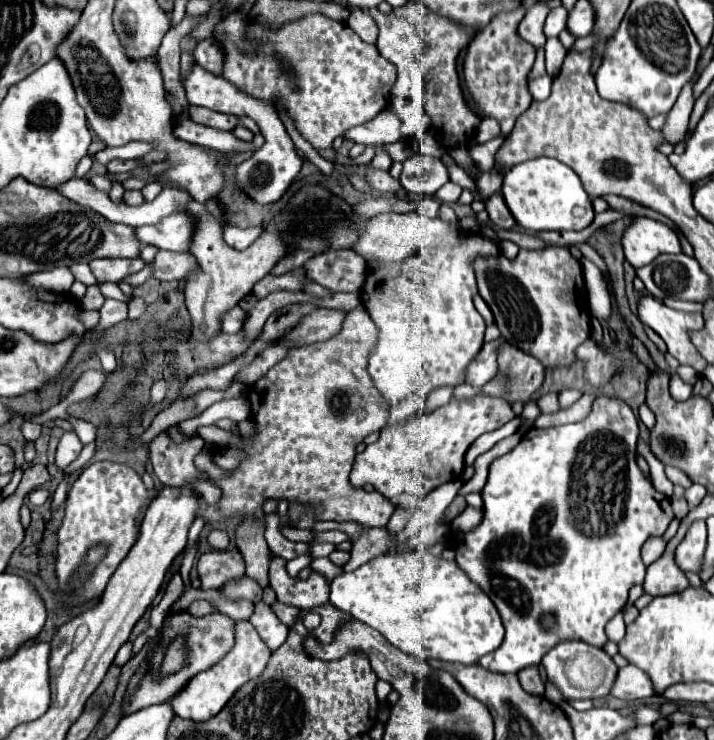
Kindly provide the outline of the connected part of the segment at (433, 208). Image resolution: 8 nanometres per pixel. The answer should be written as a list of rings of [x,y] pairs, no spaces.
[[[424,197],[419,201],[416,212],[428,218],[438,217],[438,211],[440,208],[440,203],[435,201],[435,199],[430,197]]]

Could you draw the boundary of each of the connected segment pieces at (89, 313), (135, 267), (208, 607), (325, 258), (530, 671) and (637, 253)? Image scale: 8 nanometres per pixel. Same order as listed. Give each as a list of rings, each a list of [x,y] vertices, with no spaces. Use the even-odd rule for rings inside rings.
[[[81,310],[81,312],[79,312],[79,322],[81,322],[87,330],[91,330],[91,328],[95,328],[95,326],[99,324],[99,312],[97,312],[97,310]]]
[[[97,258],[89,262],[93,276],[99,282],[121,282],[127,274],[135,274],[145,266],[143,260],[123,260],[123,258]]]
[[[197,600],[197,602],[193,602],[189,606],[189,614],[195,616],[195,618],[203,618],[203,616],[213,614],[213,612],[217,612],[217,608],[211,602],[207,602],[207,600]]]
[[[355,250],[313,256],[303,264],[303,268],[313,282],[333,292],[359,292],[367,274],[367,264]]]
[[[529,666],[529,668],[525,668],[525,670],[519,670],[517,676],[519,676],[519,682],[521,682],[521,686],[523,686],[525,692],[535,694],[535,696],[543,696],[545,686],[543,686],[543,682],[541,682],[541,678],[539,678],[537,666]]]
[[[637,218],[623,234],[625,258],[633,268],[641,268],[653,262],[659,254],[679,254],[679,236],[663,222],[651,218]]]

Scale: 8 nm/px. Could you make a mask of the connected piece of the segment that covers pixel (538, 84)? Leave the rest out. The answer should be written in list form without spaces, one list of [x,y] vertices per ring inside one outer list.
[[[543,74],[529,82],[529,94],[533,96],[533,100],[545,100],[549,92],[551,92],[551,76]]]

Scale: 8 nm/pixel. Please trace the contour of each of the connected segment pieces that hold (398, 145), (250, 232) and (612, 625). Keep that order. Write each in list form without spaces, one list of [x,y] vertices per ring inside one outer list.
[[[396,142],[385,146],[393,162],[404,162],[410,156],[410,150],[405,142]]]
[[[227,226],[223,228],[223,238],[225,242],[231,246],[231,248],[237,248],[237,250],[245,250],[249,248],[261,234],[261,228],[237,228],[237,226]]]
[[[623,610],[615,614],[615,618],[605,626],[605,632],[609,636],[609,640],[613,642],[621,642],[625,638],[625,622],[623,622]]]

